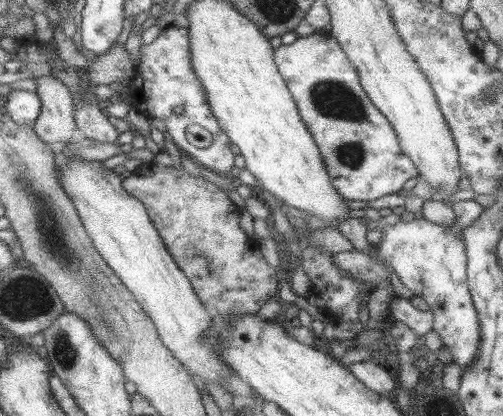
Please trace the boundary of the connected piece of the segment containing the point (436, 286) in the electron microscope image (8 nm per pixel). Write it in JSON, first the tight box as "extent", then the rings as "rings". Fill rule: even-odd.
{"extent":[374,199,484,371],"rings":[[[472,199],[456,201],[451,207],[455,223],[450,228],[440,228],[424,218],[394,225],[379,223],[381,235],[374,247],[395,271],[400,283],[428,305],[434,317],[431,330],[440,337],[442,346],[450,349],[452,362],[464,371],[475,361],[480,345],[480,326],[467,285],[467,258],[462,236],[463,229],[482,214],[484,207]]]}

